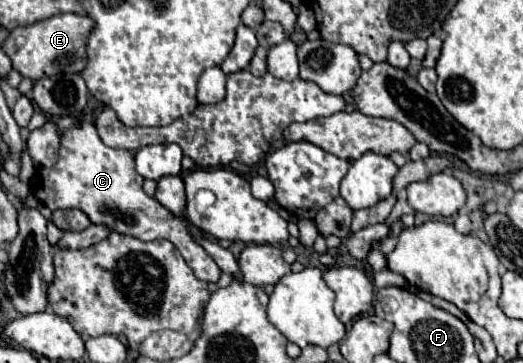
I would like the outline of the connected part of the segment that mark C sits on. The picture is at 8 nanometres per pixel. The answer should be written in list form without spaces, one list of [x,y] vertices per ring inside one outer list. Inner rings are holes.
[[[74,116],[58,118],[60,152],[52,168],[38,168],[30,180],[30,192],[50,210],[80,208],[88,214],[92,224],[104,222],[110,230],[138,236],[140,240],[170,240],[194,274],[204,282],[218,282],[222,270],[188,234],[188,222],[172,218],[172,214],[142,190],[144,178],[134,170],[134,156],[130,150],[114,150],[102,144],[92,122]]]

